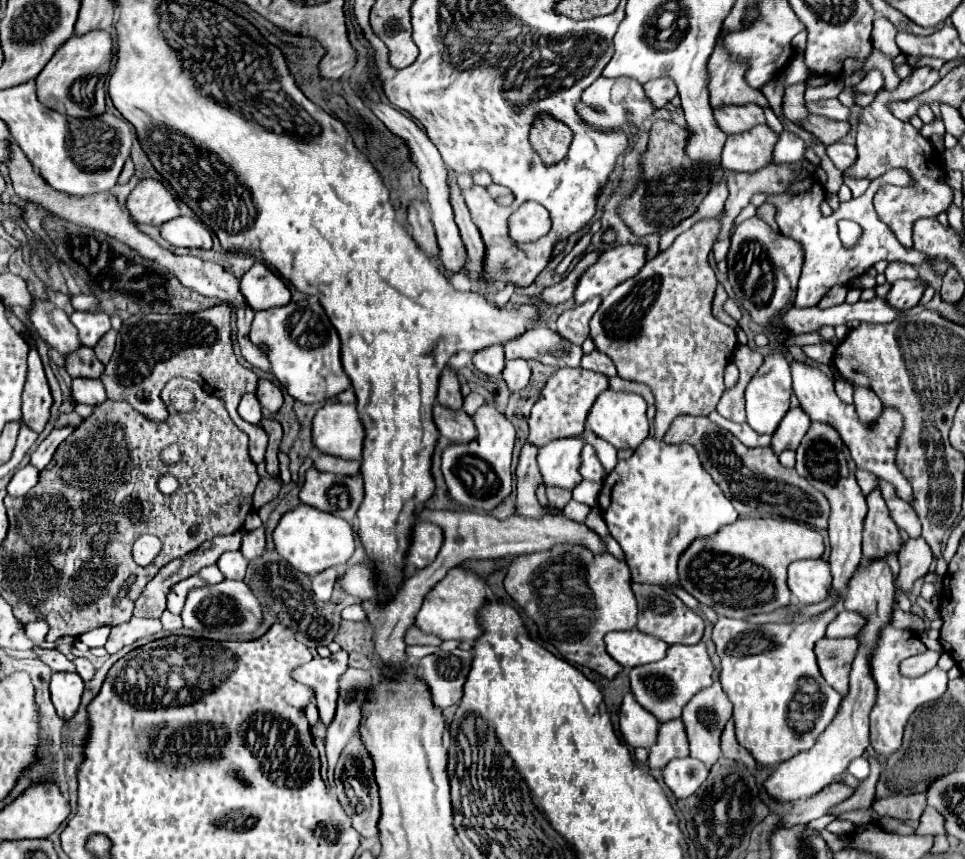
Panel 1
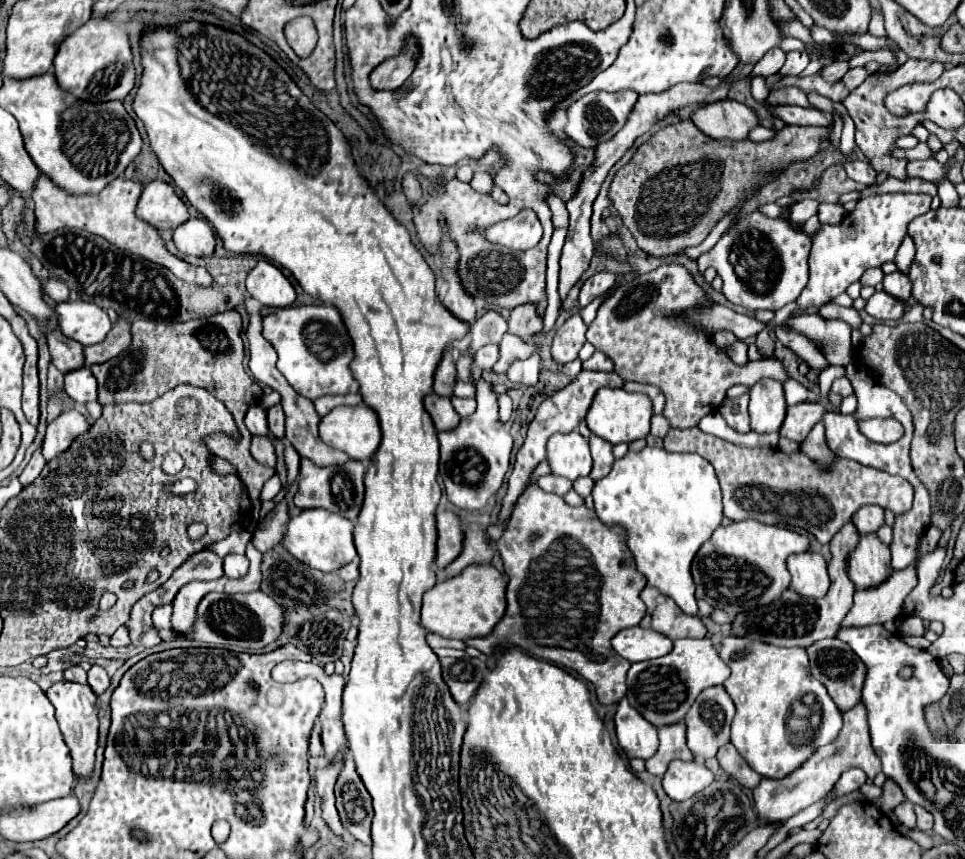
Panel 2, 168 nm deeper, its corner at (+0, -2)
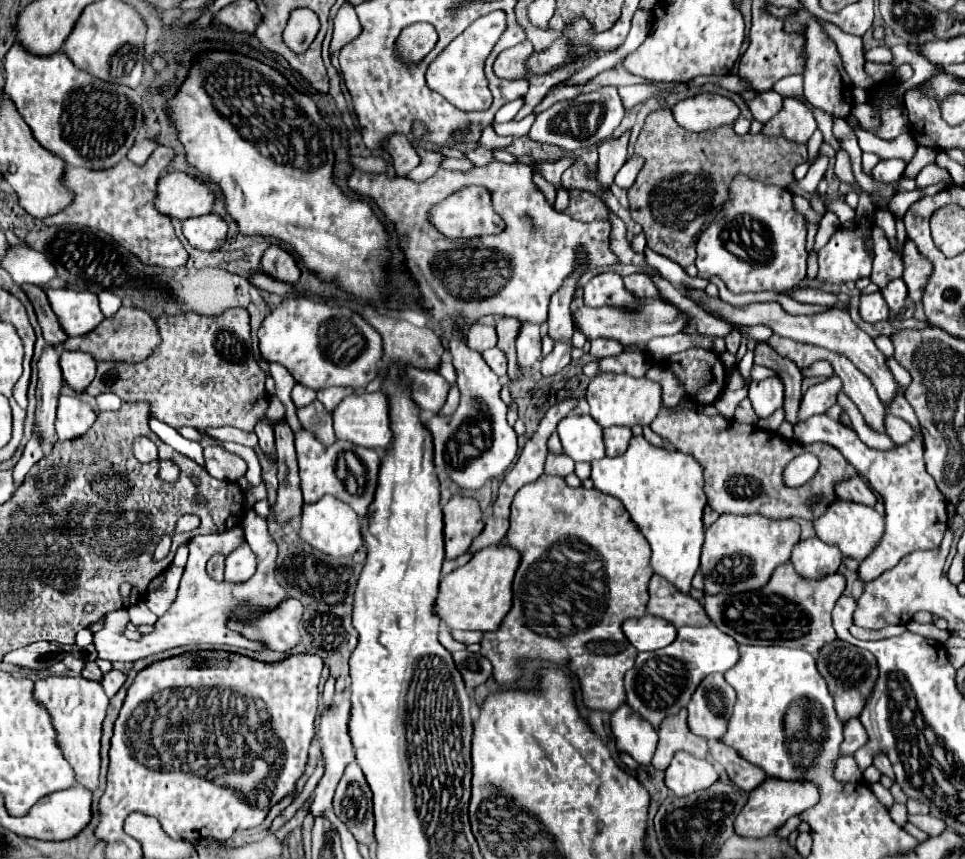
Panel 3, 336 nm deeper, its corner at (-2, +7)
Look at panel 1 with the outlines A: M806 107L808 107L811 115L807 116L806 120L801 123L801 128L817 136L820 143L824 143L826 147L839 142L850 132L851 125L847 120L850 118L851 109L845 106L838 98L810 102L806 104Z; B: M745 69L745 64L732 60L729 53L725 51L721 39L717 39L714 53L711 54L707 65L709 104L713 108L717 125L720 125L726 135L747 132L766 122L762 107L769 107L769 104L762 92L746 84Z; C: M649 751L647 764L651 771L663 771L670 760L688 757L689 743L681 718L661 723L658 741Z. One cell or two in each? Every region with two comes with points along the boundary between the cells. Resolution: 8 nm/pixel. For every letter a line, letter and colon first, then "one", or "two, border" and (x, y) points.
A: two, border (811, 115), (821, 114), (831, 119), (846, 121)
B: two, border (761, 107), (755, 102), (748, 102), (724, 104), (713, 109)
C: one

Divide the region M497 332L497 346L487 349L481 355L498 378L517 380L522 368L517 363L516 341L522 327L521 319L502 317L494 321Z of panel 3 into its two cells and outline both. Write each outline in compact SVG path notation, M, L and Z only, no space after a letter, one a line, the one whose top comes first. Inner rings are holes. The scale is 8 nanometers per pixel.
M502 317L494 321L497 332L497 347L506 353L508 370L506 379L517 380L521 376L522 368L517 363L516 341L522 327L521 319Z
M497 346L487 349L482 354L484 361L489 365L490 369L498 375L498 378L502 380L506 379L508 370L508 360L506 358L506 353Z

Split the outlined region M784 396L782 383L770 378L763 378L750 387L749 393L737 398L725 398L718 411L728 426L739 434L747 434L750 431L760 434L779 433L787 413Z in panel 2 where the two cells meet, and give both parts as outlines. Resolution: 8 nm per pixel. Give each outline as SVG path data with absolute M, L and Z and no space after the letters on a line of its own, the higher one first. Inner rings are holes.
M763 378L749 389L751 431L779 433L787 413L782 383Z
M749 393L737 398L725 398L718 411L732 430L739 434L747 434L751 431Z

